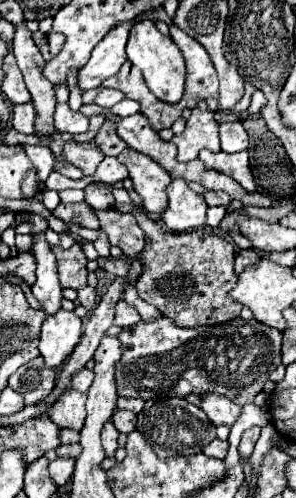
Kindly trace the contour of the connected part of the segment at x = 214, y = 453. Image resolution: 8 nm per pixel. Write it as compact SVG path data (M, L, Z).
M213 439L209 445L203 447L203 453L209 455L209 457L215 457L215 459L223 459L225 453L227 453L227 447L229 443L227 441L221 441L221 439Z

